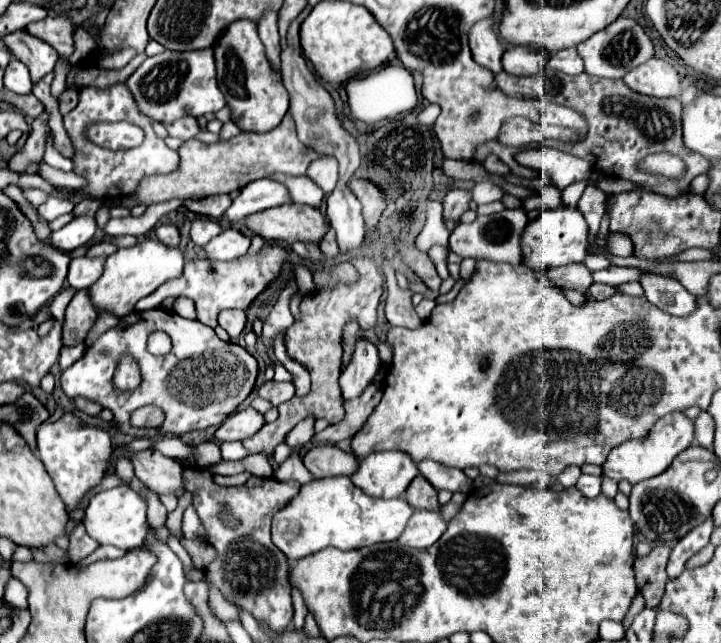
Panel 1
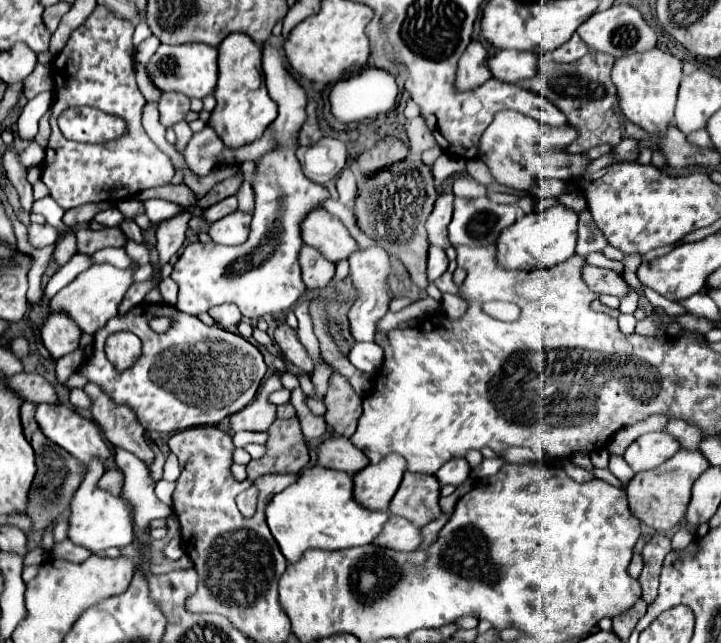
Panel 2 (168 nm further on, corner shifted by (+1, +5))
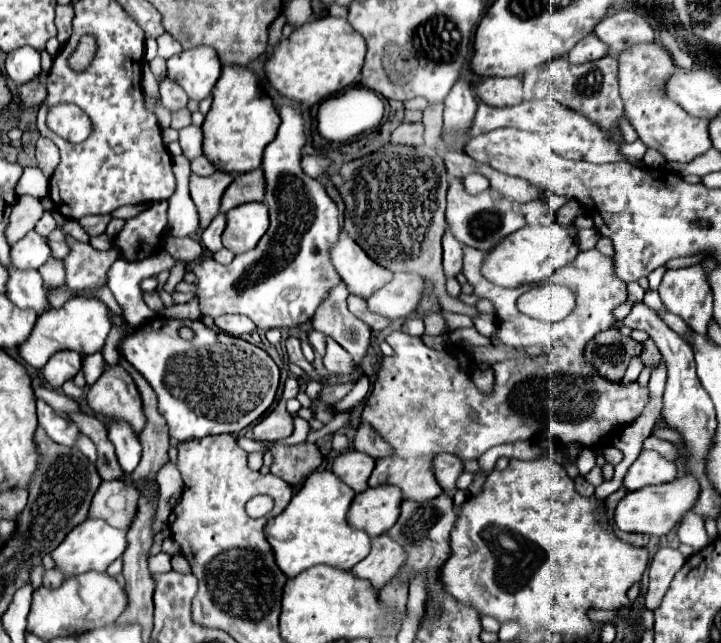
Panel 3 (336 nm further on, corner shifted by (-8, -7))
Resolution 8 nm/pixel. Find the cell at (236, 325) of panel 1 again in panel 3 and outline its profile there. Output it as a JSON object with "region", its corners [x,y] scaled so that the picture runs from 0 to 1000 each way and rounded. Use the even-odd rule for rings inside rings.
{"region":[[[313,488],[313,491],[302,491],[297,498],[297,504],[319,519],[319,523],[338,523],[338,519],[347,519],[350,513],[355,513],[355,507],[350,504],[350,498],[344,498],[344,491],[330,491],[330,488]]]}

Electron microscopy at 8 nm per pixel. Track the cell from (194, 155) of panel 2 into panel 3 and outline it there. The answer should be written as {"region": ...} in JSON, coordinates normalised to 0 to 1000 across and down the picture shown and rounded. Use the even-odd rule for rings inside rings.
{"region":[[[280,240],[280,243],[275,243],[275,246],[269,246],[266,252],[264,252],[264,258],[266,258],[266,267],[269,271],[277,271],[277,274],[294,274],[302,261]]]}

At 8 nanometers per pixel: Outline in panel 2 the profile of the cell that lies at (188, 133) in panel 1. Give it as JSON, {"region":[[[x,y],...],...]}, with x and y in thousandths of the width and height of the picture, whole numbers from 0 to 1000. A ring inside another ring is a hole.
{"region":[[[226,143],[223,156],[221,156],[221,177],[223,177],[223,190],[226,196],[237,196],[248,187],[257,184],[257,177],[262,174],[262,152],[248,146],[248,143]]]}

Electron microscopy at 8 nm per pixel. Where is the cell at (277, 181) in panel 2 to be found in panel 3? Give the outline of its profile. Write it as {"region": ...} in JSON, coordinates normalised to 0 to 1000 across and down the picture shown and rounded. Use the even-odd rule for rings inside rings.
{"region":[[[386,165],[386,177],[391,193],[363,243],[369,280],[366,317],[374,330],[374,355],[355,386],[325,398],[316,414],[286,398],[266,417],[272,429],[269,463],[280,491],[338,488],[358,513],[405,510],[430,501],[441,473],[455,460],[455,451],[472,439],[455,398],[455,386],[472,361],[469,320],[452,302],[449,289],[422,271],[416,258],[419,230],[427,221],[419,174],[408,165]]]}

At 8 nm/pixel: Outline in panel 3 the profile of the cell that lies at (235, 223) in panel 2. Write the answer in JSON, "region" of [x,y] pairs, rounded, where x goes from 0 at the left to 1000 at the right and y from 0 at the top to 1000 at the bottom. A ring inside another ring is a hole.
{"region":[[[363,314],[336,317],[322,323],[313,336],[316,348],[308,364],[308,379],[325,395],[350,389],[372,358],[372,323]]]}

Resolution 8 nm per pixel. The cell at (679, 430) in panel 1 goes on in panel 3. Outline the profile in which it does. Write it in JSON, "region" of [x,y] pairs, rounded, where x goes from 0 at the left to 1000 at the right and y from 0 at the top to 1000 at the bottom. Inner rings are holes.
{"region":[[[890,700],[888,709],[879,715],[879,722],[868,734],[865,759],[871,765],[879,765],[902,753],[921,753],[935,747],[938,737],[940,737],[940,728],[935,719],[924,715],[913,703]]]}

